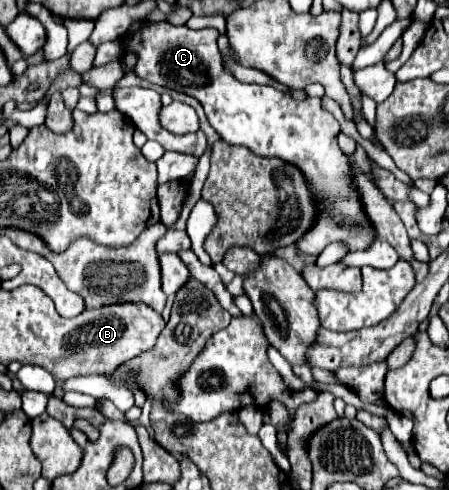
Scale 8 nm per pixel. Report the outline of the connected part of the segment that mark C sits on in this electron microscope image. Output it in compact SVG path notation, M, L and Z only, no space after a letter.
M154 23L154 25L140 29L134 37L140 37L138 41L134 41L134 49L140 49L140 59L138 59L134 71L142 79L146 79L154 85L162 85L162 87L182 91L182 93L196 97L204 105L210 125L216 129L216 133L228 145L242 145L260 157L276 157L276 159L292 163L294 167L300 169L300 173L304 175L304 179L314 195L314 203L316 203L318 211L316 211L316 219L314 219L312 227L296 241L298 251L318 257L326 245L344 243L348 247L348 253L352 253L356 249L364 251L376 241L376 229L364 211L364 203L362 203L360 191L354 181L352 159L348 155L344 155L336 143L336 137L340 133L338 121L328 111L320 109L320 99L308 97L306 101L294 101L290 95L276 91L274 87L246 85L242 81L238 81L234 77L234 73L224 67L222 51L216 45L216 39L218 39L216 29L208 29L208 27L206 29L188 29L188 27L176 27L170 23Z

